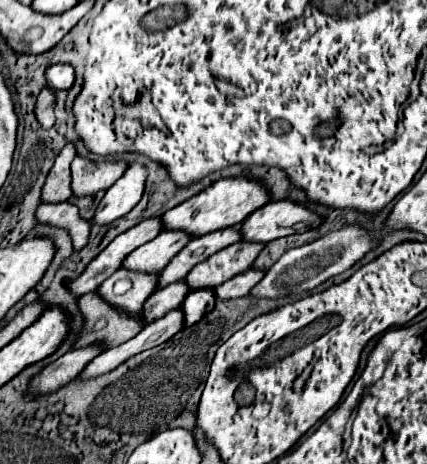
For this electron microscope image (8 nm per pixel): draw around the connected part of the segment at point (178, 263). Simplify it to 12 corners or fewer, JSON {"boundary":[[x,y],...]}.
{"boundary":[[237,226],[191,242],[163,268],[159,288],[183,280],[211,254],[241,240]]}

